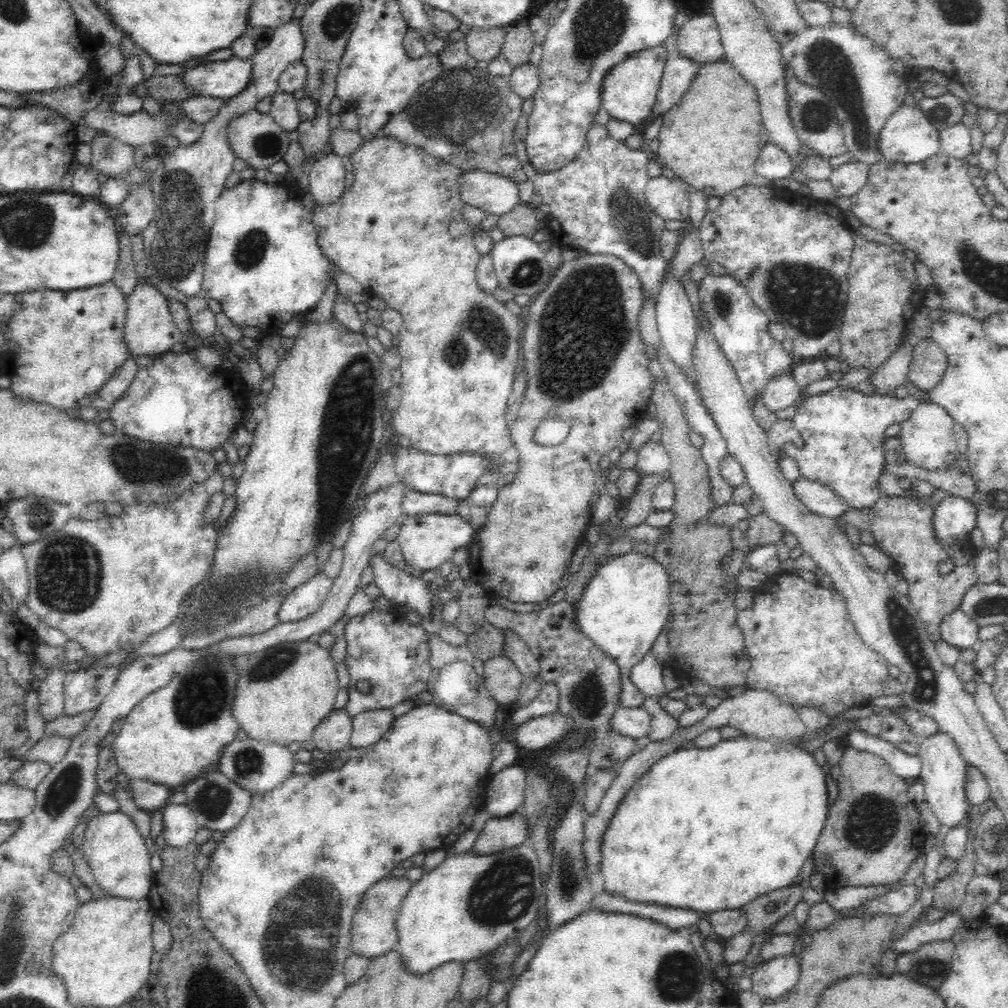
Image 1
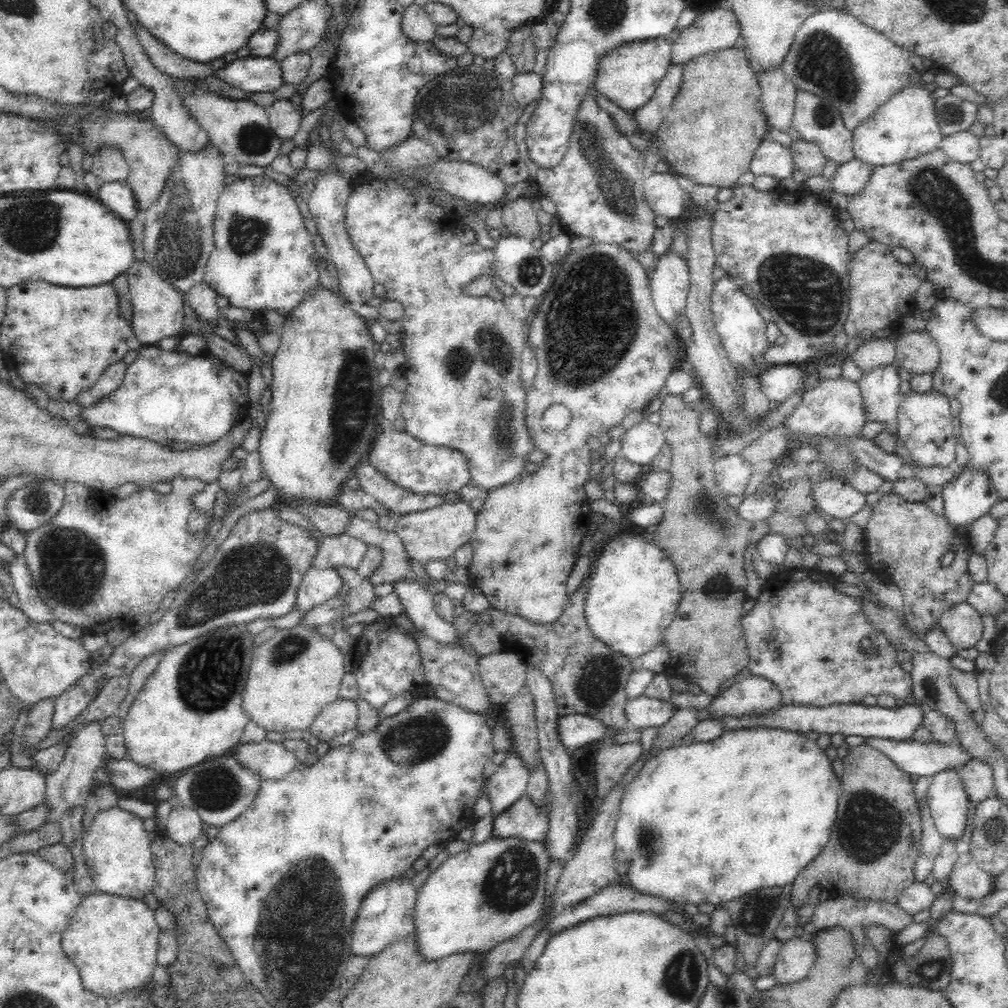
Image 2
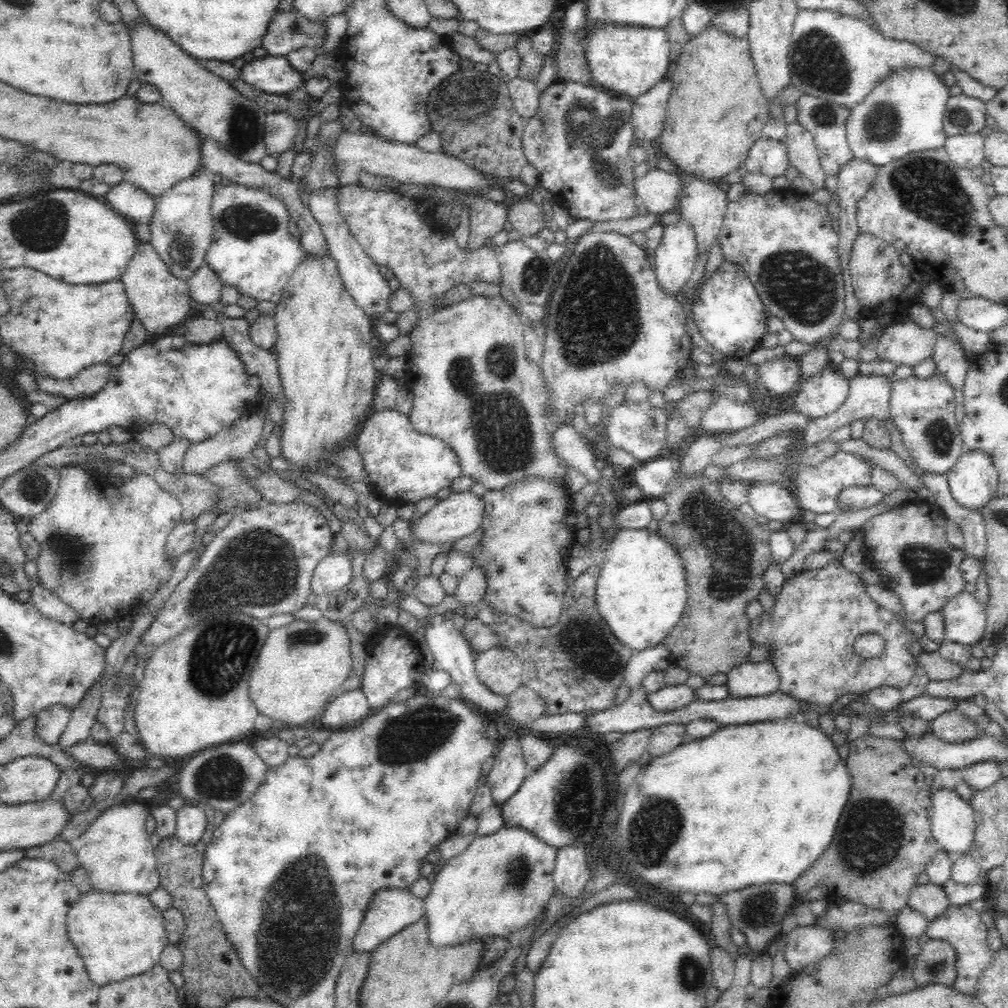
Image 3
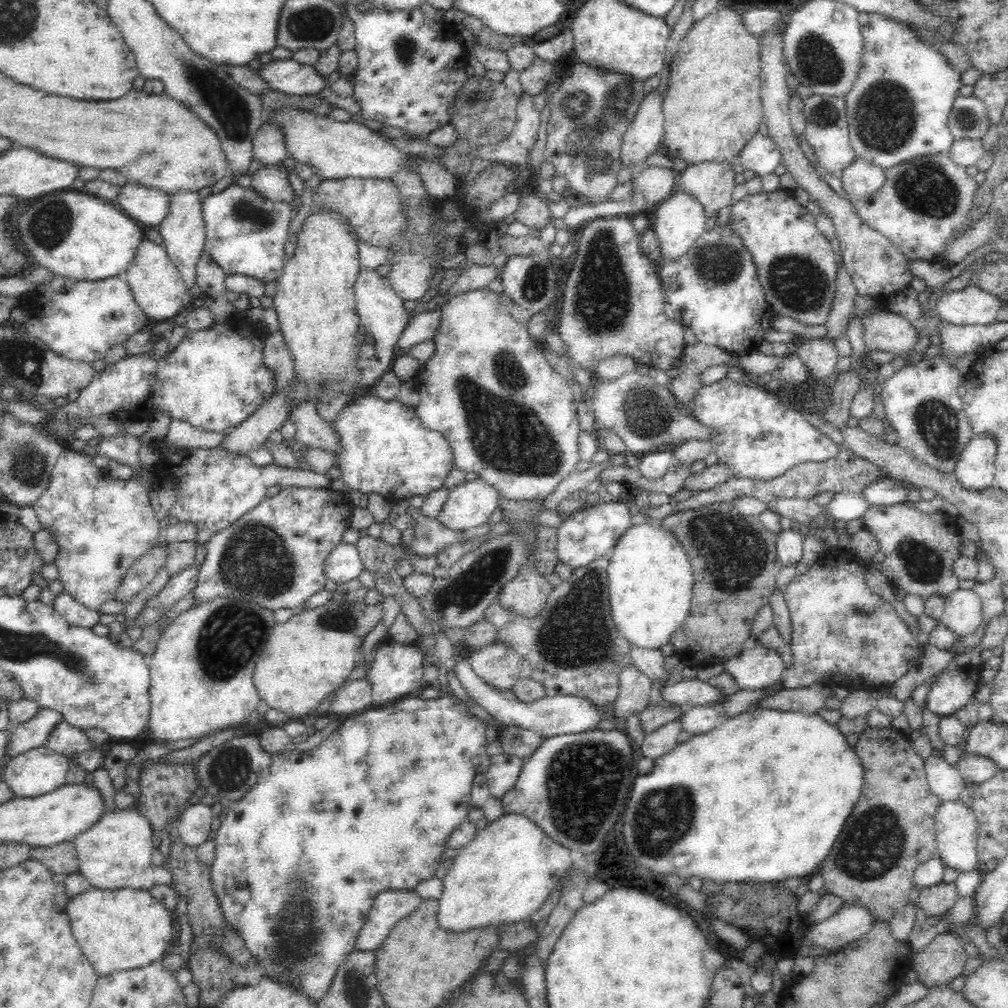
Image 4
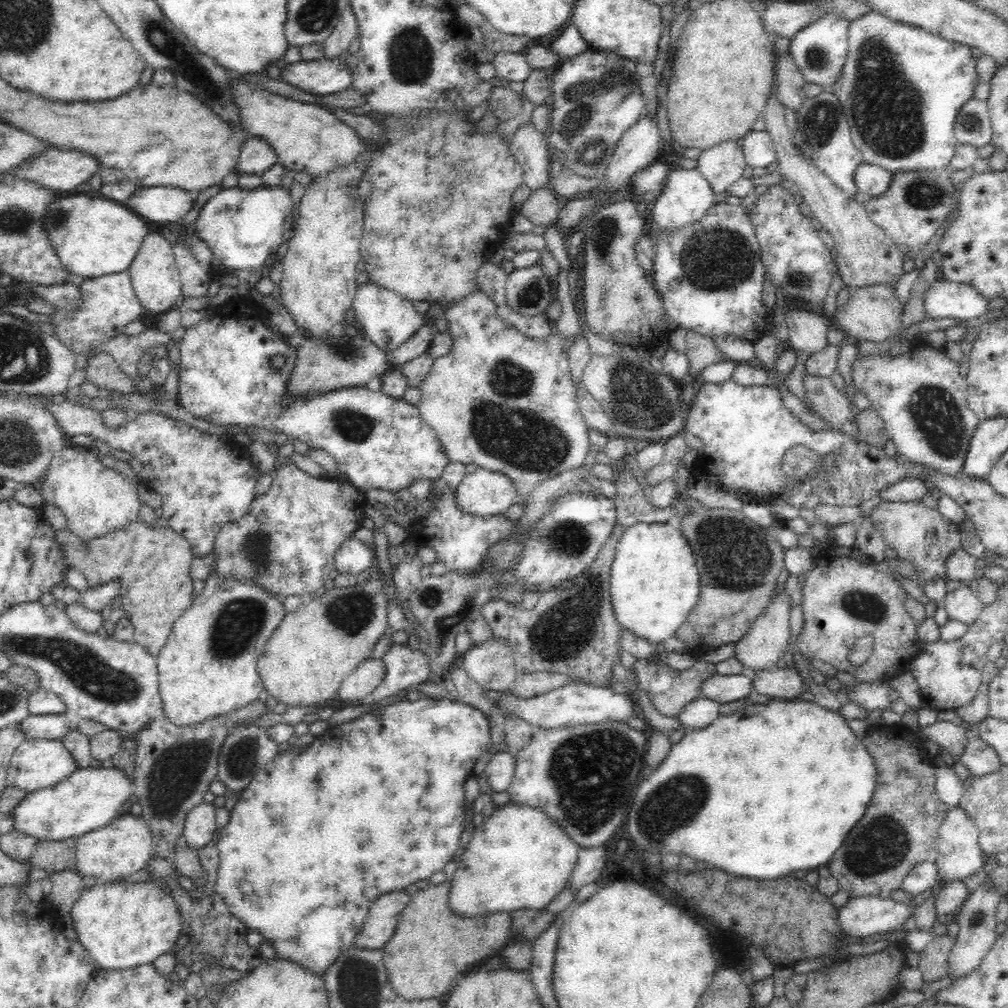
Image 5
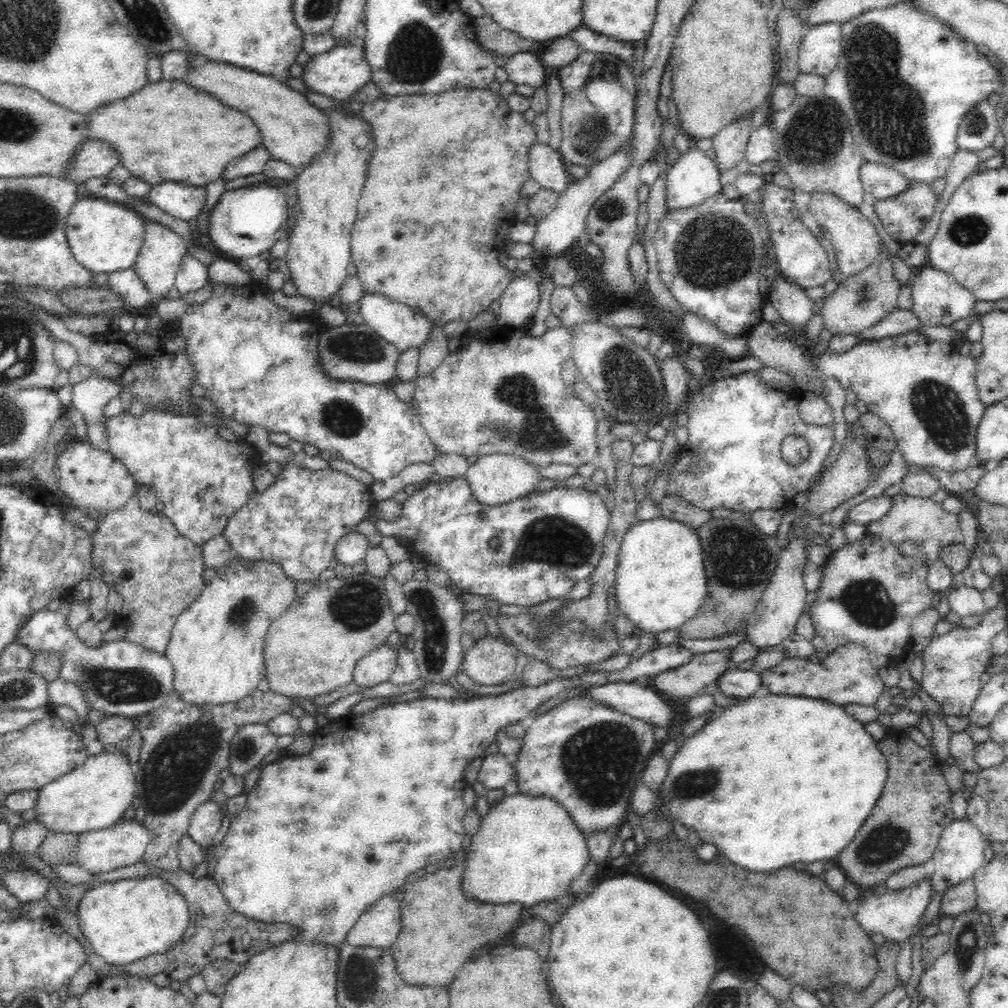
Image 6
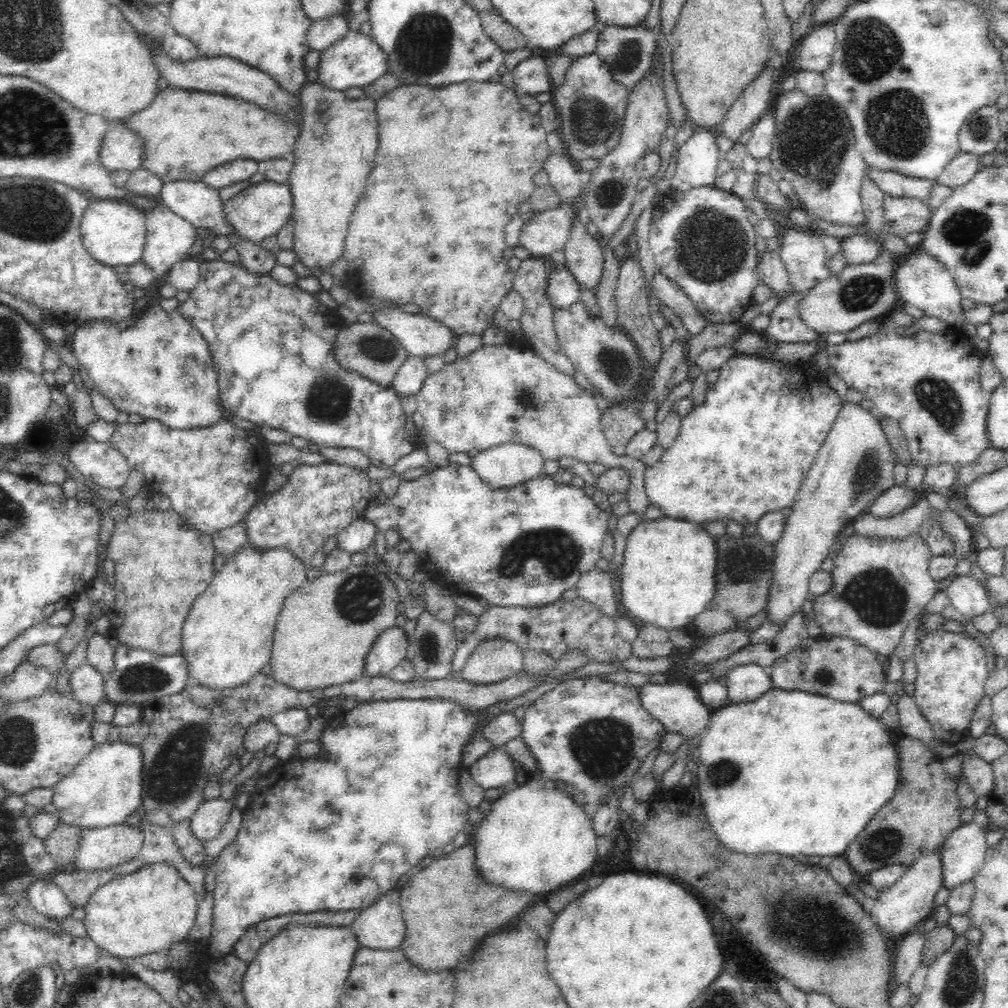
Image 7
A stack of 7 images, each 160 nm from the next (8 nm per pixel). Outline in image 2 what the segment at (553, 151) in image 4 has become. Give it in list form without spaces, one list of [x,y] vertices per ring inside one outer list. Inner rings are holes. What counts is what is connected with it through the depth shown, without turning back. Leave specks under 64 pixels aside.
[[[590,95],[584,98],[584,102],[580,104],[580,110],[576,113],[574,132],[570,135],[570,144],[568,144],[568,152],[566,152],[564,160],[554,168],[542,169],[530,160],[525,142],[527,123],[538,104],[539,100],[536,99],[524,106],[523,114],[520,116],[515,129],[515,145],[519,159],[529,170],[528,181],[531,186],[535,187],[541,196],[547,196],[556,204],[558,213],[555,216],[558,217],[562,233],[572,235],[572,238],[588,237],[592,243],[596,244],[614,244],[630,251],[636,258],[644,252],[652,251],[652,239],[659,227],[655,223],[656,215],[654,215],[654,211],[652,211],[652,207],[648,204],[643,193],[645,177],[642,171],[646,167],[645,153],[636,150],[628,143],[626,134],[617,130],[609,114],[601,110],[597,100]]]

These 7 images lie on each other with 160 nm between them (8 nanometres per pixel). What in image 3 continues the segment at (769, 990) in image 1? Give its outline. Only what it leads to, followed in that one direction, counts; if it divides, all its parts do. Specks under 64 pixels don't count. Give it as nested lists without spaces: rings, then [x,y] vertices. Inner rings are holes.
[[[814,924],[797,926],[787,934],[782,951],[792,975],[830,954],[834,948],[834,931],[841,929],[830,930]]]

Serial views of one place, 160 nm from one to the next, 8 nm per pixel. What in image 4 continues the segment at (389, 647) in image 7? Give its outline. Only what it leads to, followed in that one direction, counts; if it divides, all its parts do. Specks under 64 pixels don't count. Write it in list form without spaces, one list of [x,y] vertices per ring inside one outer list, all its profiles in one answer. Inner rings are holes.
[[[363,677],[350,682],[350,684],[346,683],[338,690],[329,710],[329,715],[333,719],[338,719],[341,716],[346,718],[360,714],[371,707],[373,707],[373,703],[370,683]]]

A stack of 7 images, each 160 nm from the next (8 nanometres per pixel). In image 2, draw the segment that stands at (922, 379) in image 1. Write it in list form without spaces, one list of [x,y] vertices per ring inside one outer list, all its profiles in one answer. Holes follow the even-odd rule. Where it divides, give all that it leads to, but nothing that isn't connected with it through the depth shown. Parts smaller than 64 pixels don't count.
[[[912,331],[896,337],[896,364],[913,376],[933,374],[940,366],[940,351],[928,331]]]

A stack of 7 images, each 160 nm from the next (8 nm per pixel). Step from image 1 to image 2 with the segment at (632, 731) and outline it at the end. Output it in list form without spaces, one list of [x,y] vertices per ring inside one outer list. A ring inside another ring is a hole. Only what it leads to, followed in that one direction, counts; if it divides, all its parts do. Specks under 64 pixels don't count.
[[[643,695],[627,700],[624,715],[628,727],[641,731],[648,727],[661,727],[676,709],[670,701],[651,700]]]

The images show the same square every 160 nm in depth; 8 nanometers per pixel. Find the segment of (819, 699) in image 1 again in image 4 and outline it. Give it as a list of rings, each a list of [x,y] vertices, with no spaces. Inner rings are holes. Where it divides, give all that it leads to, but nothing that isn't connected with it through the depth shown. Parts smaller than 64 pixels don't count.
[[[830,548],[811,567],[802,569],[784,590],[784,599],[791,619],[790,647],[792,664],[785,667],[779,689],[808,688],[813,684],[854,684],[858,688],[886,688],[917,665],[923,646],[916,640],[891,604],[874,593],[865,582],[862,568],[852,553]]]

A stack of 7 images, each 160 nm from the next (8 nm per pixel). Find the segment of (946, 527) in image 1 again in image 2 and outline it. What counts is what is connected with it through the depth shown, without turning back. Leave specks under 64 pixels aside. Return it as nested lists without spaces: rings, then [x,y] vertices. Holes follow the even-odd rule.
[[[970,464],[943,486],[942,497],[944,518],[959,529],[988,514],[1002,500],[988,473],[976,471]]]

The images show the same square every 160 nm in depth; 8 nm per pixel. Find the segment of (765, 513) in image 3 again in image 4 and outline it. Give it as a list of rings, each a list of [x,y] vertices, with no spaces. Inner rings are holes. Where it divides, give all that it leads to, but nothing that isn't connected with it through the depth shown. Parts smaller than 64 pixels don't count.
[[[780,496],[766,502],[766,508],[778,513],[779,518],[790,518],[792,521],[798,521],[804,526],[812,519],[824,519],[825,517],[822,507],[808,498],[782,498]]]

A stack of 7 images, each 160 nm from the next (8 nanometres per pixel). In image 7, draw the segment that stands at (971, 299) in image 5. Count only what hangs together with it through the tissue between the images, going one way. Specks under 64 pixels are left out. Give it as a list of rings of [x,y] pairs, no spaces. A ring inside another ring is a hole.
[[[916,248],[904,260],[897,262],[894,276],[897,295],[901,302],[908,302],[920,309],[923,316],[934,316],[947,325],[958,325],[963,322],[964,310],[960,305],[963,296],[960,289],[950,271],[934,257]]]

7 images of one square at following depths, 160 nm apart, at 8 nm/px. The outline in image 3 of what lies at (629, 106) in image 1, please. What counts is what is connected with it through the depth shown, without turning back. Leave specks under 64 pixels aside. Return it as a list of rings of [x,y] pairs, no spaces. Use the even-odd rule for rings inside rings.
[[[596,25],[587,36],[585,53],[587,63],[591,70],[594,86],[606,88],[610,92],[616,92],[625,98],[632,100],[649,92],[658,81],[666,78],[668,66],[670,66],[670,44],[660,28],[630,27],[630,25]]]

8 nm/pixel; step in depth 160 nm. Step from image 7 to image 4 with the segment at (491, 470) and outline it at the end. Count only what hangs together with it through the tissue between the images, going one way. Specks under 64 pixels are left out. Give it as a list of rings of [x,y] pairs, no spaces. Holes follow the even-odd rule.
[[[479,476],[474,481],[464,481],[449,491],[442,510],[434,519],[455,531],[485,526],[490,515],[498,508],[501,497],[494,487],[484,483]]]

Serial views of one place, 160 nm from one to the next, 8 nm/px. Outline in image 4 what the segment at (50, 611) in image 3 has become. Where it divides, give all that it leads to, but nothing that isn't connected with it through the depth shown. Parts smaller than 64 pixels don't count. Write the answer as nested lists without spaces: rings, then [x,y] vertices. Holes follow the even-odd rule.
[[[56,590],[52,606],[56,613],[63,616],[63,620],[66,620],[71,626],[92,629],[94,625],[99,624],[100,614],[58,590]]]

